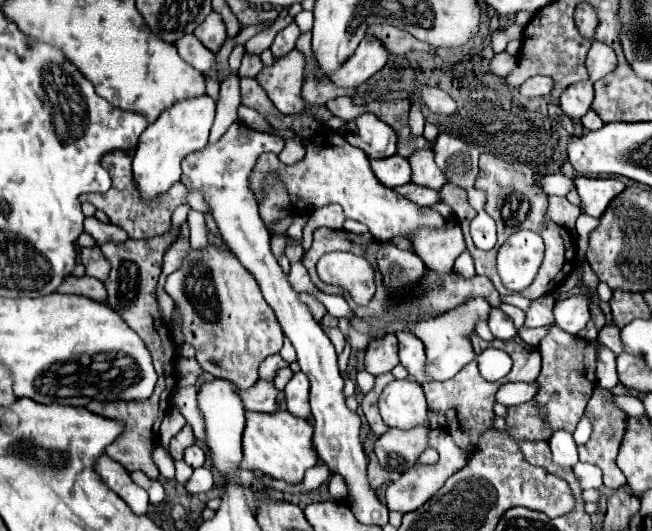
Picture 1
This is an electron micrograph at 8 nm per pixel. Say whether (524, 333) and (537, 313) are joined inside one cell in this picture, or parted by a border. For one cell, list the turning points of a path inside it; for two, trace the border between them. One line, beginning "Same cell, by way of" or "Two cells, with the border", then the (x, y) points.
Two cells, with the border (523, 327), (539, 328), (542, 326), (552, 325)

